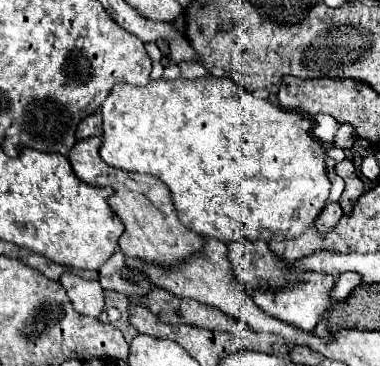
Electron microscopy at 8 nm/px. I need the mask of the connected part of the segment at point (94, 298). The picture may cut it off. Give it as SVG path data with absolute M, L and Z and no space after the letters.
M65 271L61 275L61 285L65 287L75 311L89 317L99 317L103 311L103 287L97 281L87 281L71 271Z

